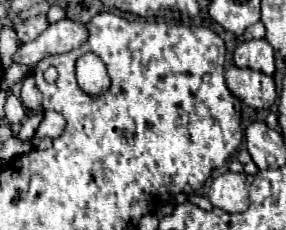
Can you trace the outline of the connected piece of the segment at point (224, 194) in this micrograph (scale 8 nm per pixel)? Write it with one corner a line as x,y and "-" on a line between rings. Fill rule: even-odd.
224,172
218,178
214,178
208,198
216,208
222,208
230,214
244,212
250,204
248,200
248,184
246,184
246,174
236,174
236,172

